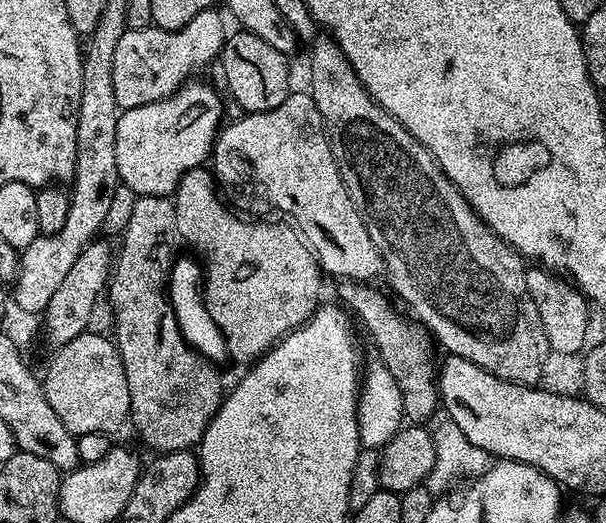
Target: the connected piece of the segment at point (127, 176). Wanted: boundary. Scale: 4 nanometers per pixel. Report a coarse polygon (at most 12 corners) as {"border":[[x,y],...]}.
{"border":[[189,80],[123,111],[114,157],[136,196],[209,161],[220,94]]}

